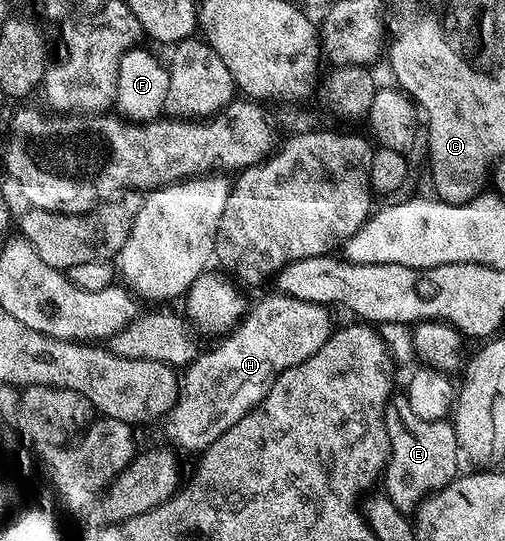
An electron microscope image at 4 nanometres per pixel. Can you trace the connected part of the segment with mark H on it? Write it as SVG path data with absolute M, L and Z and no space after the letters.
M270 294L267 300L262 300L258 305L251 307L247 311L244 319L229 333L230 336L223 344L218 345L212 349L211 352L203 351L199 355L197 360L192 361L185 369L184 375L180 380L180 391L178 393L178 403L175 404L169 414L164 417L164 425L166 424L166 436L175 444L178 448L187 448L190 452L195 454L201 454L206 451L207 448L212 446L212 442L216 442L222 435L227 432L232 426L236 426L236 422L240 422L240 418L247 416L253 408L258 407L262 400L268 394L268 390L276 382L276 378L284 370L288 370L292 366L304 363L308 358L312 358L318 350L330 341L332 335L332 327L330 328L330 316L325 307L321 304L309 304L303 300L297 300L296 298L288 298L287 296L279 296L277 294Z

